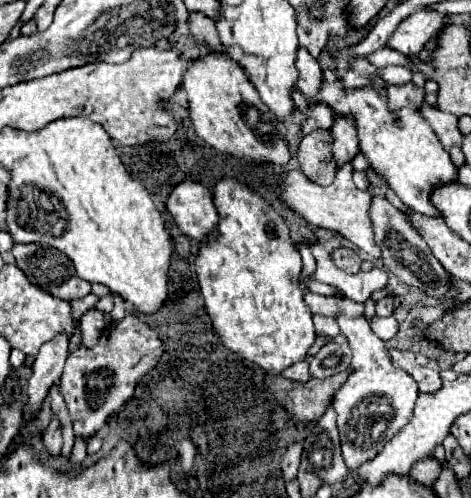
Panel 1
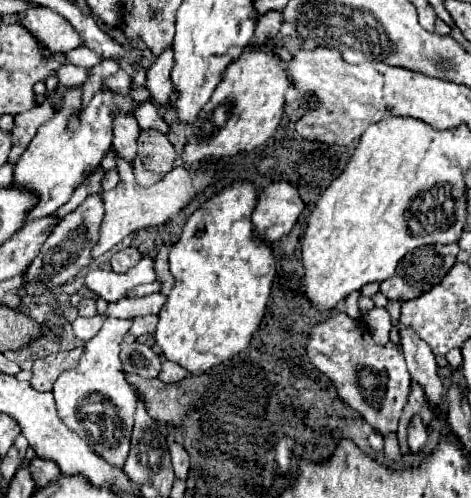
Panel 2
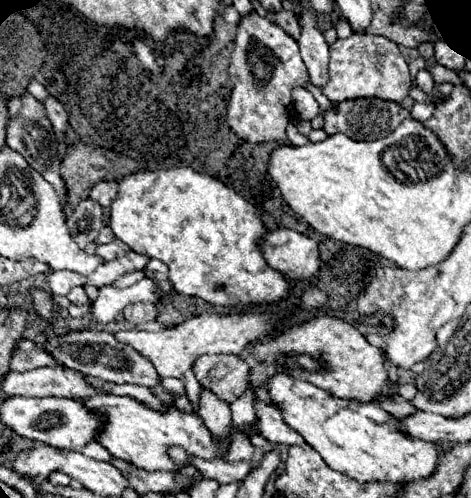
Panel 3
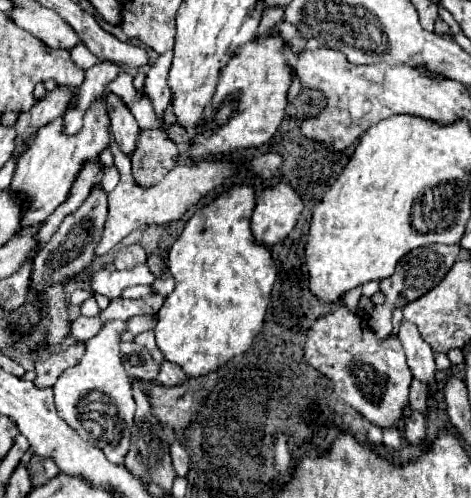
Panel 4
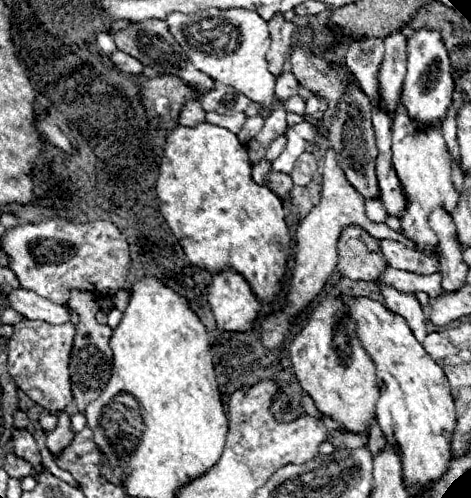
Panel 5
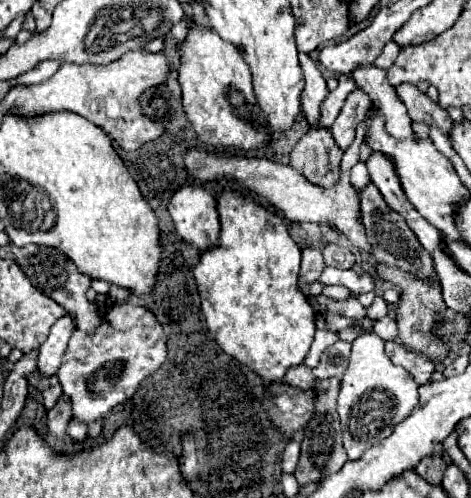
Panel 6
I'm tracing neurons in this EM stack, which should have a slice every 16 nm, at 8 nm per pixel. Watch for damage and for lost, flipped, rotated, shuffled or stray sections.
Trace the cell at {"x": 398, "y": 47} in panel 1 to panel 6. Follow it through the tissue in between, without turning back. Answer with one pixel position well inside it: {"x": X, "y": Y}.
{"x": 426, "y": 22}

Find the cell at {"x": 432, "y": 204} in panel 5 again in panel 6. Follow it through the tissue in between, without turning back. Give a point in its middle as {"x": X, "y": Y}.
{"x": 427, "y": 178}

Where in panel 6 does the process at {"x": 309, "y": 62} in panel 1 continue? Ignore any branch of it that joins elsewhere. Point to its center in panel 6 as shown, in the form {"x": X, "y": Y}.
{"x": 315, "y": 89}

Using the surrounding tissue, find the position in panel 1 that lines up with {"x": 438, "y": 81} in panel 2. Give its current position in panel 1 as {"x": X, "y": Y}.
{"x": 32, "y": 81}

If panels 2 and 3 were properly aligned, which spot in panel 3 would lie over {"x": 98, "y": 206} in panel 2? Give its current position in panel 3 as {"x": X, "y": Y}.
{"x": 148, "y": 372}

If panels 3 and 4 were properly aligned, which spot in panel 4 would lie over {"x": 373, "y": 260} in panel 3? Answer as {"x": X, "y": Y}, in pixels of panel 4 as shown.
{"x": 342, "y": 157}

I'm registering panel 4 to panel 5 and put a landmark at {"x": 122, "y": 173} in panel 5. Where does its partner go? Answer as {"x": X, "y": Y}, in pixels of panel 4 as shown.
{"x": 261, "y": 383}

